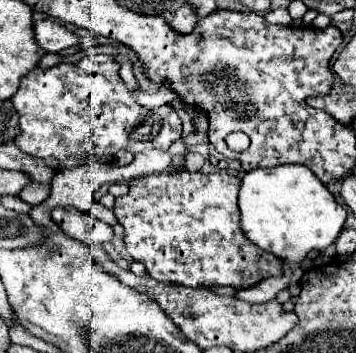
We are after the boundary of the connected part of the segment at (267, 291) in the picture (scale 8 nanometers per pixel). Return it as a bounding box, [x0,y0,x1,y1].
[238,268,304,303]

